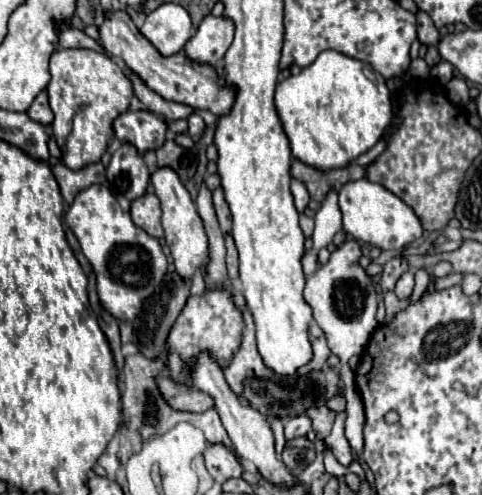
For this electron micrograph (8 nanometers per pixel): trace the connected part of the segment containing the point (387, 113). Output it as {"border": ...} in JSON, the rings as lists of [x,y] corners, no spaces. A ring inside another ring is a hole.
{"border":[[[333,49],[323,51],[309,67],[301,69],[299,75],[291,75],[279,81],[275,91],[275,107],[291,141],[293,157],[319,171],[345,169],[351,161],[367,153],[383,137],[387,125],[393,119],[393,105],[385,79],[377,71],[373,71],[371,65]]]}

